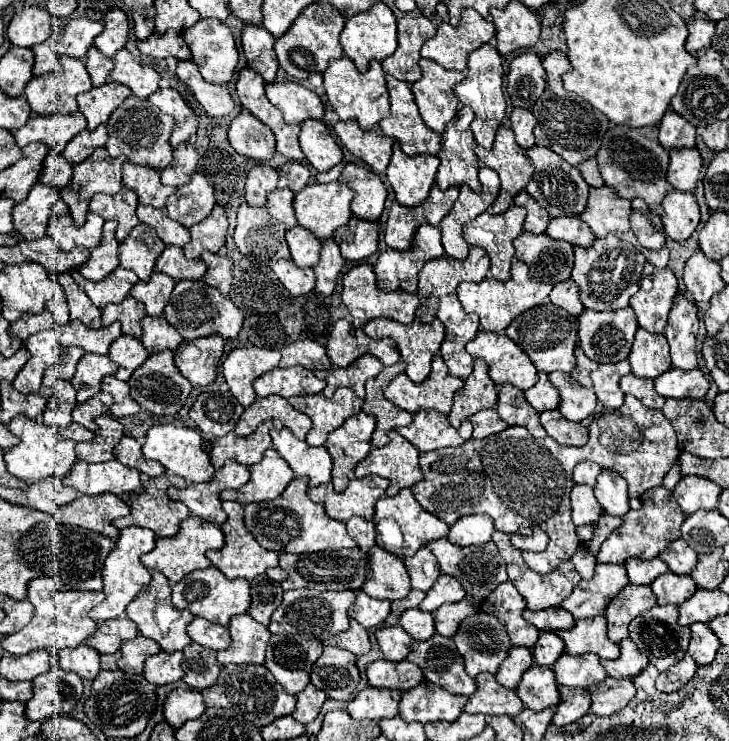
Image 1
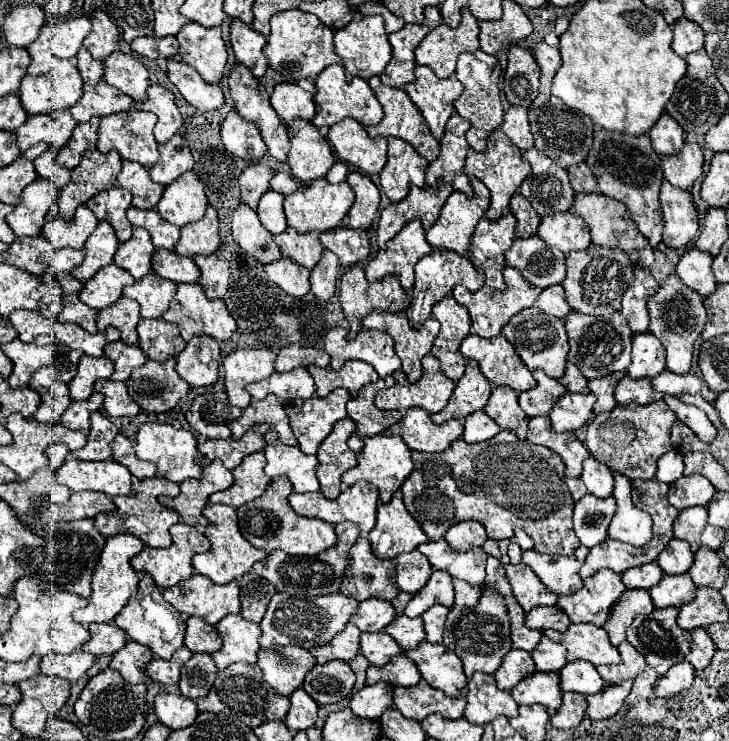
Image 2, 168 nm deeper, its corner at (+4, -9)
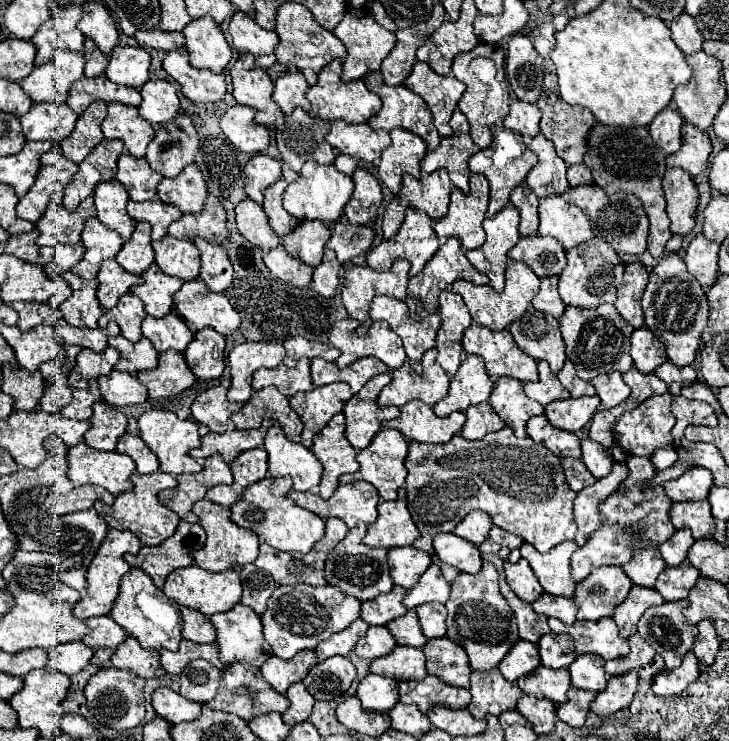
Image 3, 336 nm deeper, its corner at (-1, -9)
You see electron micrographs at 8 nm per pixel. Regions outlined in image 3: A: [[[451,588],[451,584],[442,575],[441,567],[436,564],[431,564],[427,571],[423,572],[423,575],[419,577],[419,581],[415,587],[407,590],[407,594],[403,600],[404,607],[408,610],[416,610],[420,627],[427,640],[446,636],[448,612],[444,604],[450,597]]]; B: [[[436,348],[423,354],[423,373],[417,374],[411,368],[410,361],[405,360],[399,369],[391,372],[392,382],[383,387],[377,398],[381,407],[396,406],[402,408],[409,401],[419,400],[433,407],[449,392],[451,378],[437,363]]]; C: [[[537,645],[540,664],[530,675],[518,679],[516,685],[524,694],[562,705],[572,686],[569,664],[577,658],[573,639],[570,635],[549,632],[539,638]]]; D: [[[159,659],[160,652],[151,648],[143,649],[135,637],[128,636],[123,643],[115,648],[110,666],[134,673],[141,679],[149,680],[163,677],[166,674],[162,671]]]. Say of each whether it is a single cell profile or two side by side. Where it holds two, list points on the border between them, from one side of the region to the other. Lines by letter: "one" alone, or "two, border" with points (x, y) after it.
A: two, border (443, 604), (438, 601), (424, 602), (416, 610)
B: one
C: two, border (539, 664), (549, 668), (567, 668)
D: one

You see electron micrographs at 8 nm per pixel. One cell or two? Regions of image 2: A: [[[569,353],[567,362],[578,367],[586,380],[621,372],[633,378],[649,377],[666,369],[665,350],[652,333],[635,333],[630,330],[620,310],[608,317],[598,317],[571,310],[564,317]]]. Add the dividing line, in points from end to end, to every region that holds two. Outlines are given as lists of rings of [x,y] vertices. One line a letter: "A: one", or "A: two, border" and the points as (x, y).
A: two, border (633, 334), (630, 343), (630, 364), (626, 372)

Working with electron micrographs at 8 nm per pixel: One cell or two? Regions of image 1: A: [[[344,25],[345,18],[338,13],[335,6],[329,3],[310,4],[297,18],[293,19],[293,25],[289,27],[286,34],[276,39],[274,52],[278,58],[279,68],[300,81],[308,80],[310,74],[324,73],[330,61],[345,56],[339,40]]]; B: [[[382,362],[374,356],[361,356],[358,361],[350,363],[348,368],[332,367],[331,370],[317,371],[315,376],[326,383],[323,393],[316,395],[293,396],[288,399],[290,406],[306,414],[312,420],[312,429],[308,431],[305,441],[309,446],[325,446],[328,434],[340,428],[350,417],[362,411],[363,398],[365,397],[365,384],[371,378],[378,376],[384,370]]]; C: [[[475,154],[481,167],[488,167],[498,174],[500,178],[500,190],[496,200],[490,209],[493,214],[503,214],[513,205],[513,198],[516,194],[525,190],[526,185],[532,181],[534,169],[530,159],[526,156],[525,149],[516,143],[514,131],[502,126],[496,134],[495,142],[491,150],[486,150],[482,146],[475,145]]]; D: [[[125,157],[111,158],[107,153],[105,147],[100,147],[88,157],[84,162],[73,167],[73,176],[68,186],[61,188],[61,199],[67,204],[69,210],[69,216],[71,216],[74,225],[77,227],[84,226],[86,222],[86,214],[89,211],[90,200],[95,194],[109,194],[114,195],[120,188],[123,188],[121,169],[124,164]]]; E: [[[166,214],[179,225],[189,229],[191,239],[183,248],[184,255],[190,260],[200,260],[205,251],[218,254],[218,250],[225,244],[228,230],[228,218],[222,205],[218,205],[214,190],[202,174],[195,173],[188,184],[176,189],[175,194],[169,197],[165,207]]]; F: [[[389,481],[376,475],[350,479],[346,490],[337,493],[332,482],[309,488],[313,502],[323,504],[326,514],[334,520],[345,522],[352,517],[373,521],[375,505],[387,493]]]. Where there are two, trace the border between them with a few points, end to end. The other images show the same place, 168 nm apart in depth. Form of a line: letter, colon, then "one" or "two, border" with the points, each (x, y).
A: one
B: two, border (323, 392), (326, 397), (329, 397), (341, 386), (345, 386), (349, 387), (362, 399)
C: one
D: one
E: two, border (216, 202), (209, 214), (197, 223), (194, 223), (189, 229)
F: one

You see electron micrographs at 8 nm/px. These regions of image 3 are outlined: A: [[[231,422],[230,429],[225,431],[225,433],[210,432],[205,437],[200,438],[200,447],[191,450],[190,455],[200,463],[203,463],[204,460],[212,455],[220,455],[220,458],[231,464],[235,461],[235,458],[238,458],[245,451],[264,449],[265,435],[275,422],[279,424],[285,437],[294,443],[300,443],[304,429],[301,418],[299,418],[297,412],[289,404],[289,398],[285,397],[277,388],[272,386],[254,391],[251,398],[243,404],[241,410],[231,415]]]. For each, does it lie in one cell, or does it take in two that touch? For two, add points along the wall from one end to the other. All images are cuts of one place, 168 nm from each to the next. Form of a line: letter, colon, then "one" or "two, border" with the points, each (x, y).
A: two, border (275, 421), (267, 418), (259, 426), (245, 429), (239, 429), (231, 425)

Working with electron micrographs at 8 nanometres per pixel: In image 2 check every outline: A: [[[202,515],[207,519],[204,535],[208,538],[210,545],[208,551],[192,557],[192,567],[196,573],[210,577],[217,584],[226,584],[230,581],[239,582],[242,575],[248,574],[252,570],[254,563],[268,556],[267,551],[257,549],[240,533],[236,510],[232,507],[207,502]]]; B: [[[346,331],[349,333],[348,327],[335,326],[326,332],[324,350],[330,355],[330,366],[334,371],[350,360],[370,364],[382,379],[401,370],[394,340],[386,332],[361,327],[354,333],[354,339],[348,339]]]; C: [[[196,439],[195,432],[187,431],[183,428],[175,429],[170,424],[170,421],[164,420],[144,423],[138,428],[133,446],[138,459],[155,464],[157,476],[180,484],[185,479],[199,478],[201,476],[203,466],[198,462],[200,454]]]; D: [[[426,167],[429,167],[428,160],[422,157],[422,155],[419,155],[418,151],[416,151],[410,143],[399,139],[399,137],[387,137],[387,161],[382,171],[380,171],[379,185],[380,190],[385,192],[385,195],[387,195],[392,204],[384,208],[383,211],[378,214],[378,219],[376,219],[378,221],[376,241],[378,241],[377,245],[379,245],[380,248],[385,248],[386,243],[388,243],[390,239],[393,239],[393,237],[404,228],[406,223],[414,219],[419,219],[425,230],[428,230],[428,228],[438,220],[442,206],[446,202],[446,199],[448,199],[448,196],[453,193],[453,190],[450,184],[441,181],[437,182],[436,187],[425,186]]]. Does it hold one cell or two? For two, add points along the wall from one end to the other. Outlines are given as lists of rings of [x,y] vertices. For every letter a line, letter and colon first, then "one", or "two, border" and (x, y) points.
A: one
B: one
C: one
D: two, border (425, 186), (411, 183), (408, 186), (407, 193), (400, 200), (392, 202)

